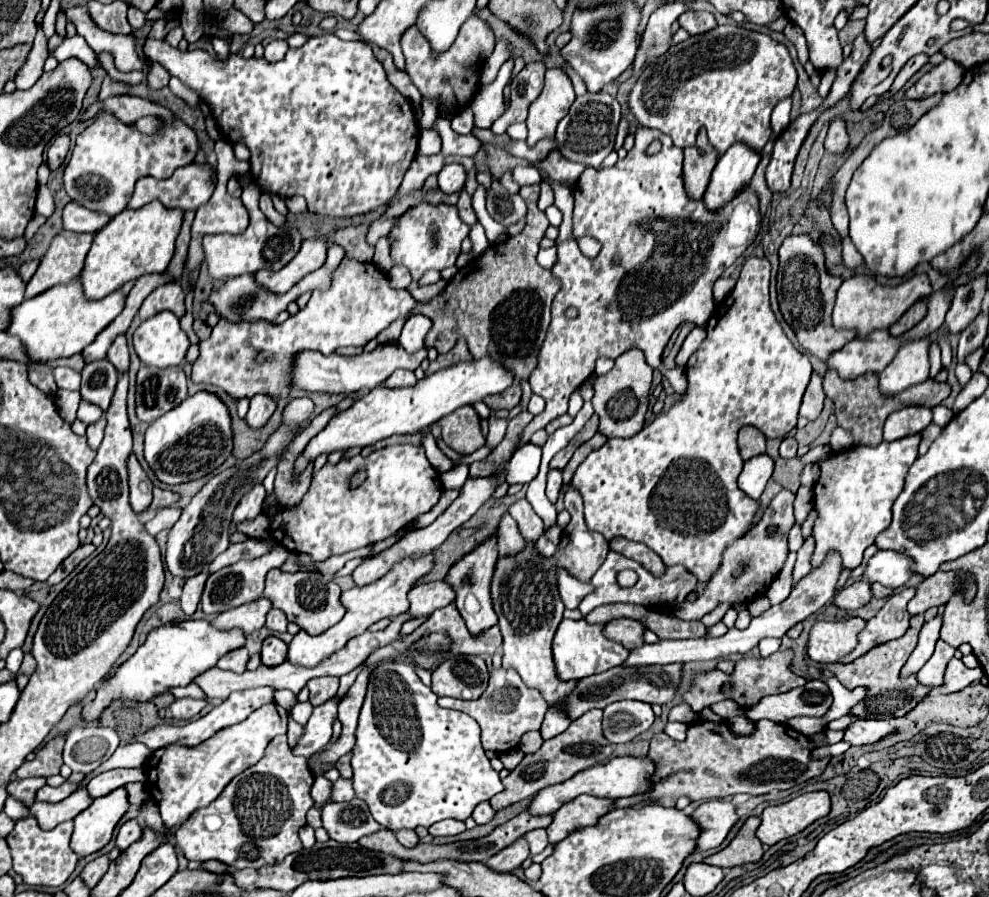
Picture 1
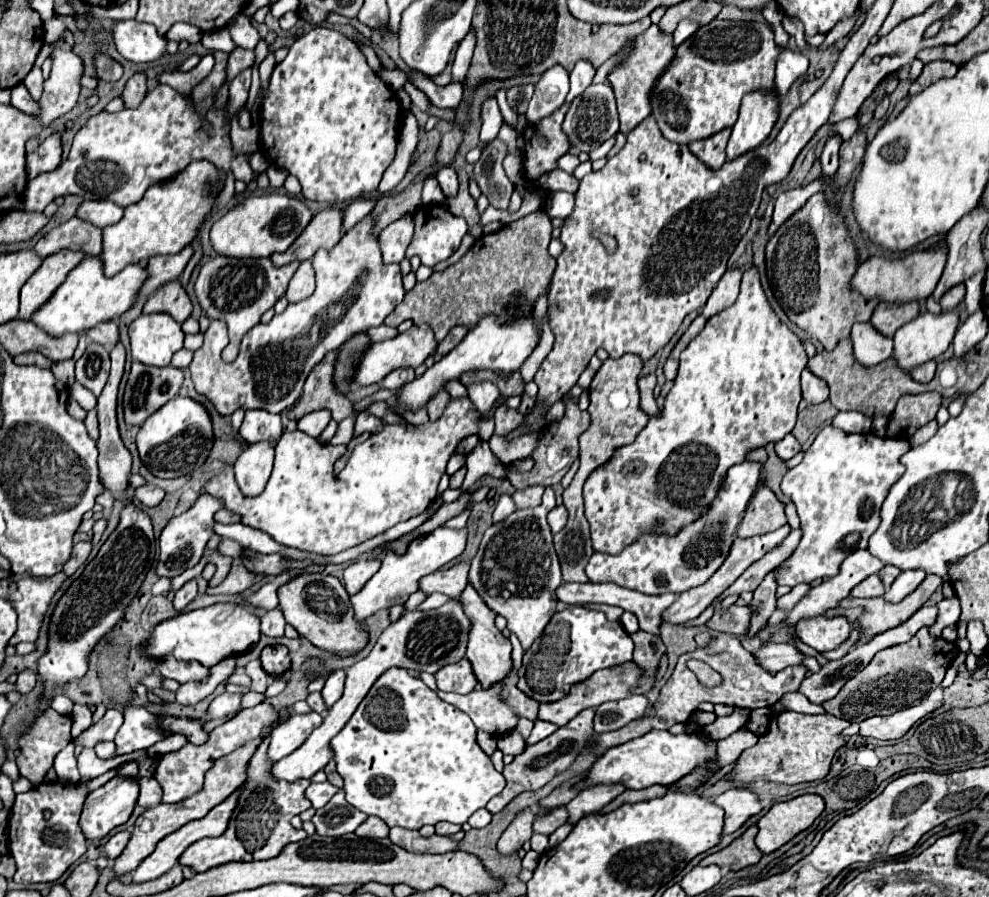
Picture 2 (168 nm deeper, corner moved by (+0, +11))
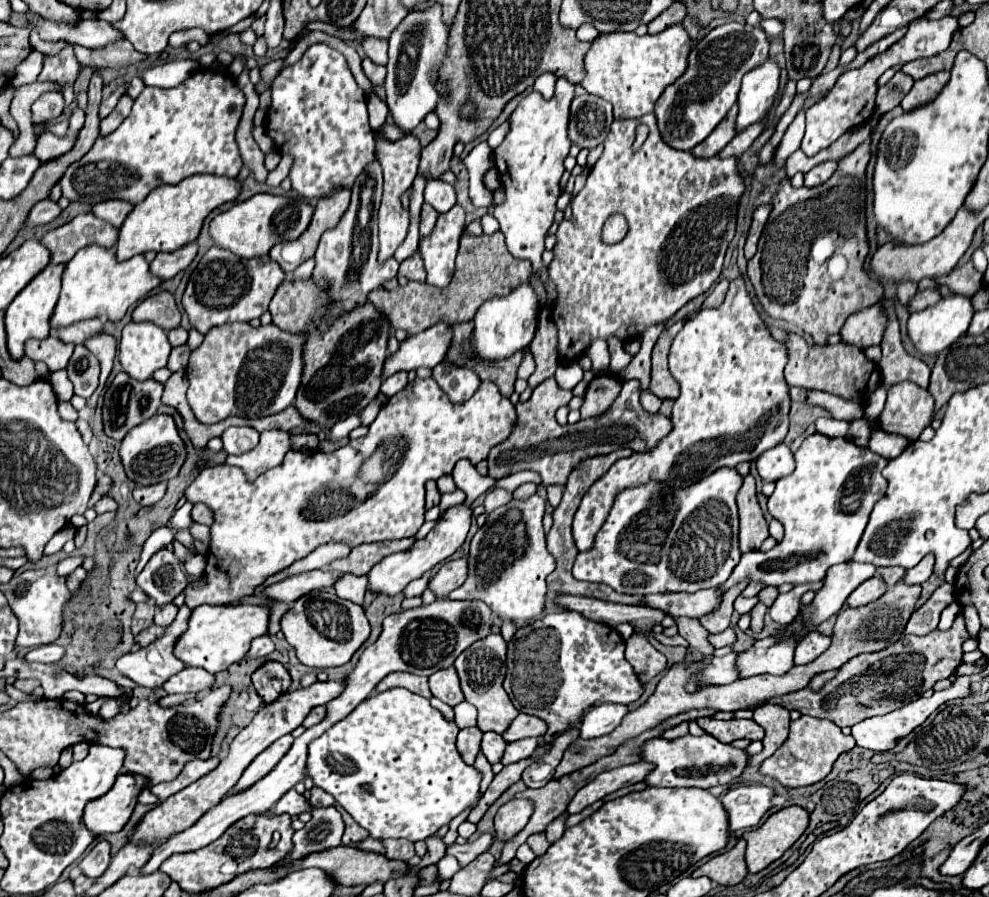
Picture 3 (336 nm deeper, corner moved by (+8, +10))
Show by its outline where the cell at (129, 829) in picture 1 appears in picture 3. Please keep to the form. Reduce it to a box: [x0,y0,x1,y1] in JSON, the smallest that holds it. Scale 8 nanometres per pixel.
[81,840,111,878]

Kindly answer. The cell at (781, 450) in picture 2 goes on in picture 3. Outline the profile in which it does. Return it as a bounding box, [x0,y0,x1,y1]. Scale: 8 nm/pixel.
[757,444,793,480]

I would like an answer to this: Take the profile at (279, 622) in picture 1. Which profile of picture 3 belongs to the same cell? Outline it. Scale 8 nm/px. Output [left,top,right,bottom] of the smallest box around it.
[247,634,275,658]

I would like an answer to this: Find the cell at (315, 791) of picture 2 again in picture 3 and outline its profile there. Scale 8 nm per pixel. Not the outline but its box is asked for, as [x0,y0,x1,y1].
[271,790,311,816]

